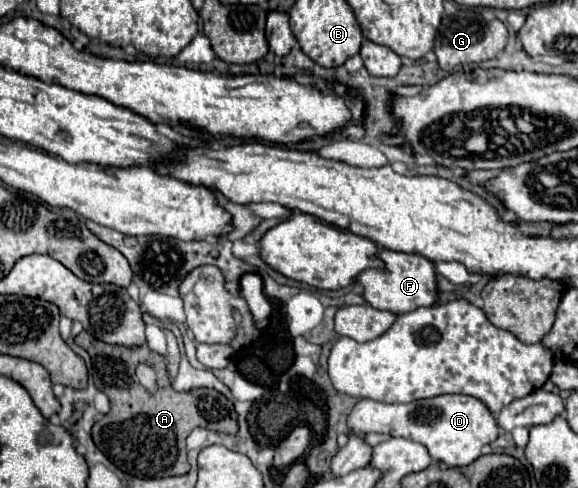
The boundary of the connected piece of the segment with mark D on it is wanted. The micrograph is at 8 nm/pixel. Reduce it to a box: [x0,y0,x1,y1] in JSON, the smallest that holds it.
[347,395,499,467]

